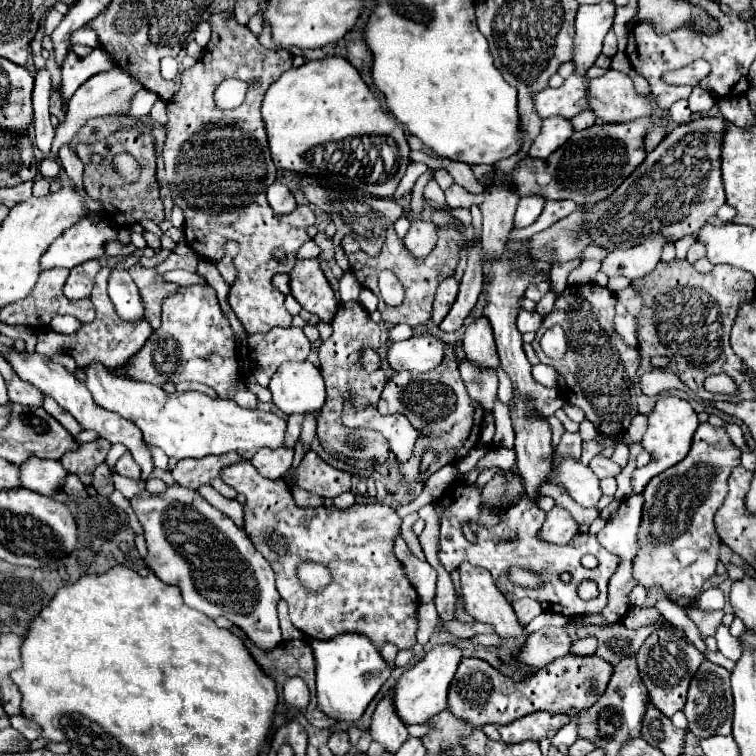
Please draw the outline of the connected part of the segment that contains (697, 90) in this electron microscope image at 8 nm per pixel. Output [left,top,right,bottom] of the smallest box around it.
[688,86,716,112]

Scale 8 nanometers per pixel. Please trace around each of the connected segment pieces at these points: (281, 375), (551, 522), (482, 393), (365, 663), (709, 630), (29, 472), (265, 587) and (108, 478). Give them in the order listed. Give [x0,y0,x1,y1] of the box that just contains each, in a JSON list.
[[268,360,326,416],[540,506,578,544],[460,358,498,410],[310,632,394,720],[688,606,724,638],[20,458,68,496],[130,484,282,650],[92,464,114,496]]

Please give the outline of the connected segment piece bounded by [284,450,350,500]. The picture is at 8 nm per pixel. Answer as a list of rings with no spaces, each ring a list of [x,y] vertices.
[[[308,450],[296,470],[288,470],[284,480],[292,478],[296,486],[320,496],[334,500],[336,496],[350,492],[350,474],[340,472],[326,464],[314,450]]]

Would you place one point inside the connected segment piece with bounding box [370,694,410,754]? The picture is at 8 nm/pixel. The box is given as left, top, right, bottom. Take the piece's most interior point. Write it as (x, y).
(386, 729)

